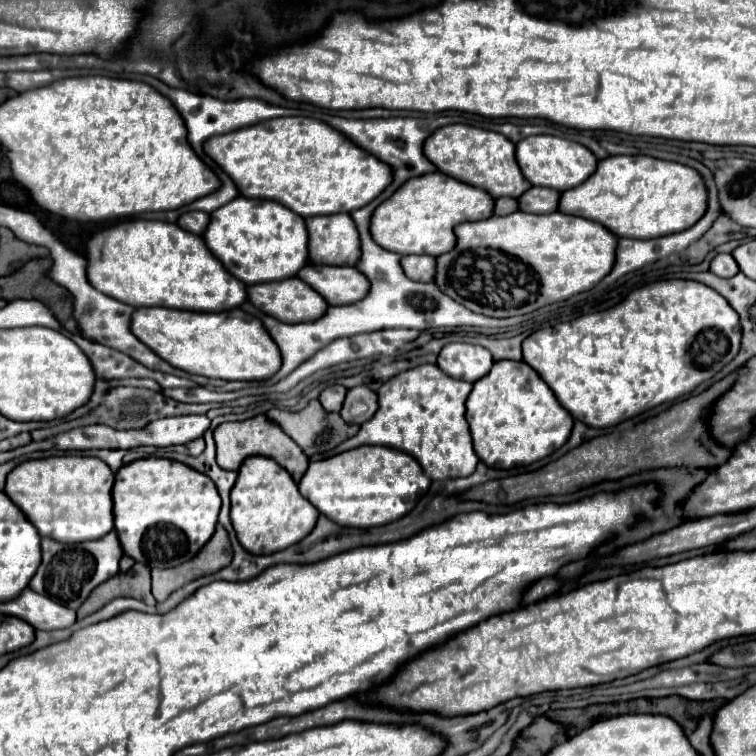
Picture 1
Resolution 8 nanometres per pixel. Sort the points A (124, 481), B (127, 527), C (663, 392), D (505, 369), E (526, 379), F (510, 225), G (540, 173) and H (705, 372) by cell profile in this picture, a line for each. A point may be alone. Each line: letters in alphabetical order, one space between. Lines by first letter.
A B
C H
D E
F
G

